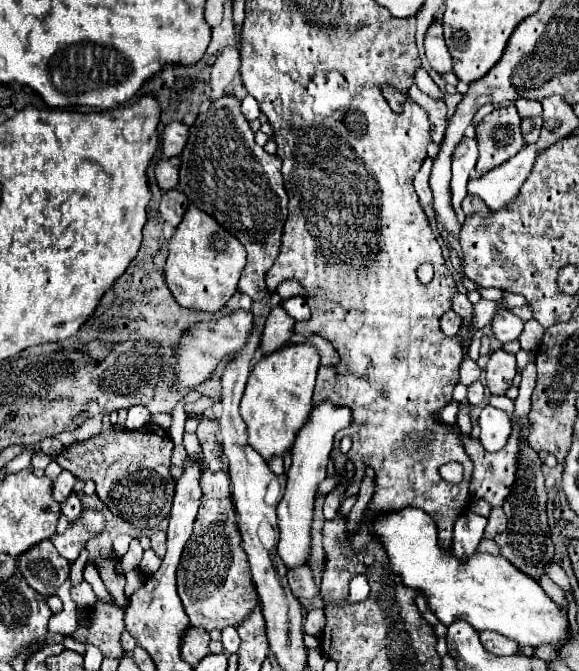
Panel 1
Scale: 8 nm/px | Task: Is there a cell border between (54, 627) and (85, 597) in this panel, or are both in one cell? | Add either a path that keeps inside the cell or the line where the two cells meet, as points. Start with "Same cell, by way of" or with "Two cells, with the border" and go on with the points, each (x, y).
Two cells, with the border (72, 587), (70, 589), (71, 599), (76, 603), (78, 608)

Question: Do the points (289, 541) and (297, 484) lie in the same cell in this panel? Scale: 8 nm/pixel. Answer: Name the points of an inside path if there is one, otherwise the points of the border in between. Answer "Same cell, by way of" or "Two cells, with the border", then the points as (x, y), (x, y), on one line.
Same cell, by way of (290, 530)

